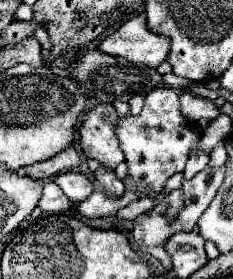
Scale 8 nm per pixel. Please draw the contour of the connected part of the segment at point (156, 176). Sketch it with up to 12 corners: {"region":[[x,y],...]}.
{"region":[[173,88],[121,118],[125,186],[161,192],[201,137]]}

